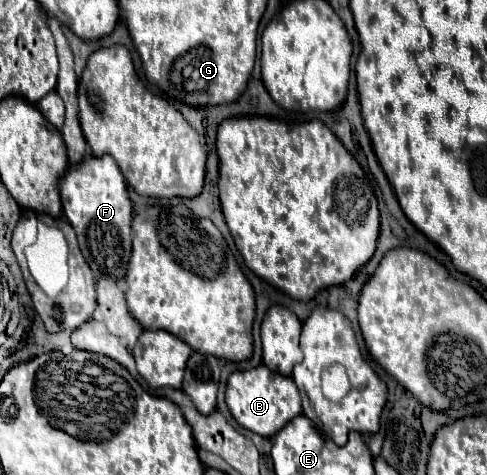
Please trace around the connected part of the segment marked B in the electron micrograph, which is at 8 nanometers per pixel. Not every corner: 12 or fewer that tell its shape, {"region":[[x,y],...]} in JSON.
{"region":[[265,364],[233,372],[225,402],[267,438],[301,414],[293,380]]}

